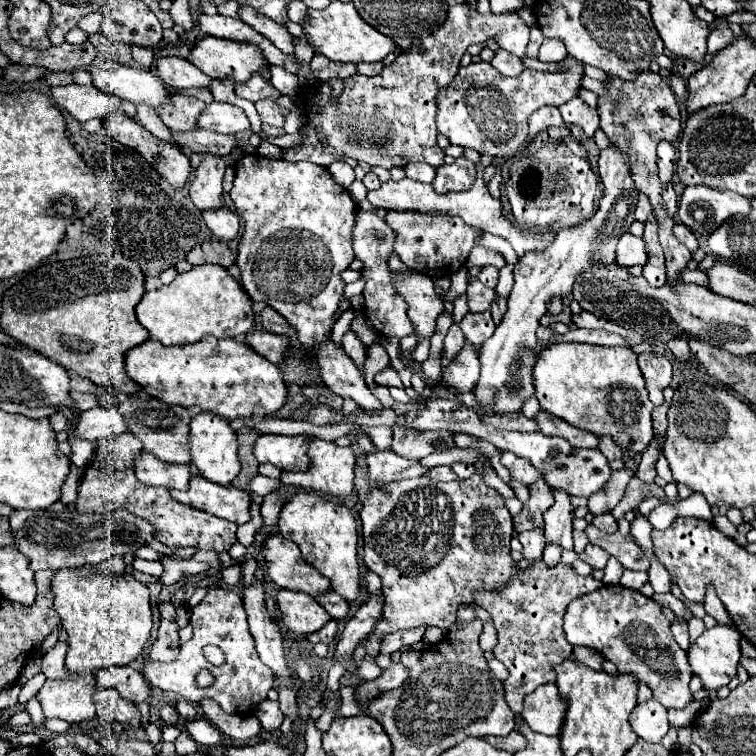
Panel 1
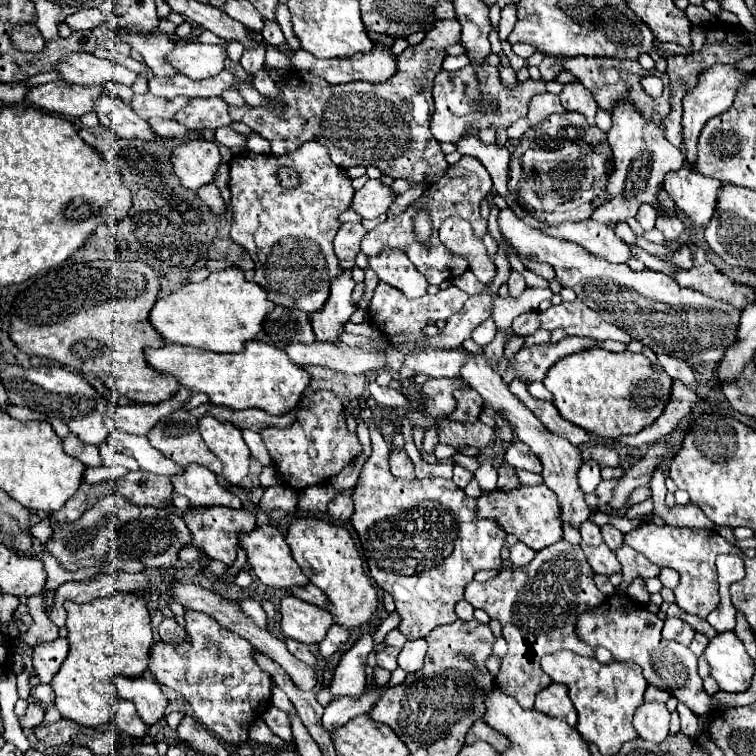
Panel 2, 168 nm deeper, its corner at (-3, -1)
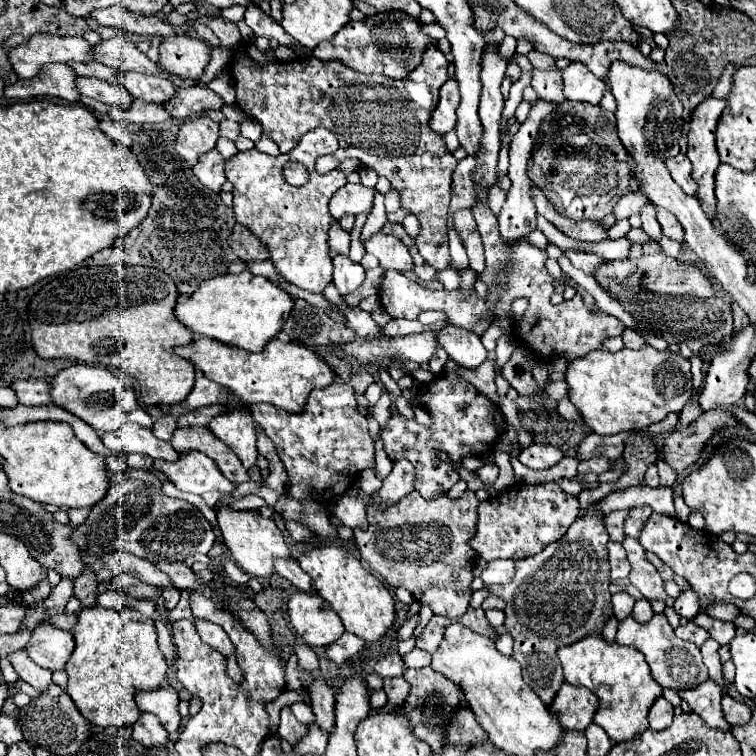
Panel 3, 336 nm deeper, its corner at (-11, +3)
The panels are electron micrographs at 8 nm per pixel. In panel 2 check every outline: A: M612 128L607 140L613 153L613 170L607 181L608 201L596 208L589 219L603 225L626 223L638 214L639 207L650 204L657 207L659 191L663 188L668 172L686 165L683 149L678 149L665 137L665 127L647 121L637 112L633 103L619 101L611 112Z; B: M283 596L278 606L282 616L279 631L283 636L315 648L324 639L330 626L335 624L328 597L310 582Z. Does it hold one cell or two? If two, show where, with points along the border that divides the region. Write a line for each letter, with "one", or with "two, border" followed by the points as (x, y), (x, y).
A: one
B: two, border (289, 593), (309, 602), (328, 610)

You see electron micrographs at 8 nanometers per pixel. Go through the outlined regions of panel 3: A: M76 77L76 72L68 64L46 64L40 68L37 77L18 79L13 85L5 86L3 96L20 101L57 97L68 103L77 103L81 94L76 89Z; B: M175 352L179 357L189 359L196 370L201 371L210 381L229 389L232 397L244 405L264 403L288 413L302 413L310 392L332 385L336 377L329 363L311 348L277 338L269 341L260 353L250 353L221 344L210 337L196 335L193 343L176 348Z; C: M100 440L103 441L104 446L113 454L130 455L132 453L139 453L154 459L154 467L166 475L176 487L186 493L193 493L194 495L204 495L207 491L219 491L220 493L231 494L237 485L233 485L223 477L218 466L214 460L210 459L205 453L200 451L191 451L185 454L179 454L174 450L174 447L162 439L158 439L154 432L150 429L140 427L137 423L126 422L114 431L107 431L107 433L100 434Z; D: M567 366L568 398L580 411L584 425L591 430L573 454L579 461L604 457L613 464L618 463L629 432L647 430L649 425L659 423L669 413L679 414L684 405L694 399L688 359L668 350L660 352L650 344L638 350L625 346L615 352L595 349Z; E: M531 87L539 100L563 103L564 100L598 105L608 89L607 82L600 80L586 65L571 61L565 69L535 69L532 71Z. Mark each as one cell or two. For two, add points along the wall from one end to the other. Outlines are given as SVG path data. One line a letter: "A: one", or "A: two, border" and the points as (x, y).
A: one
B: one
C: two, border (180, 454), (173, 461), (154, 460)
D: two, border (591, 432), (594, 431), (602, 435), (615, 434), (622, 431), (627, 433)
E: two, border (561, 71), (562, 92), (565, 99)

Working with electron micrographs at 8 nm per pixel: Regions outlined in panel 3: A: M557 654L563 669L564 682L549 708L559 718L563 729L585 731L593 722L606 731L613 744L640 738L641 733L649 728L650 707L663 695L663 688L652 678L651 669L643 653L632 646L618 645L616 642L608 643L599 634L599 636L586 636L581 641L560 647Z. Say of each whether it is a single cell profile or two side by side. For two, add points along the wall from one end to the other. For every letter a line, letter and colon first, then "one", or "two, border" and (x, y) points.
A: two, border (564, 681), (584, 686), (598, 699), (599, 706), (593, 714), (593, 721)

